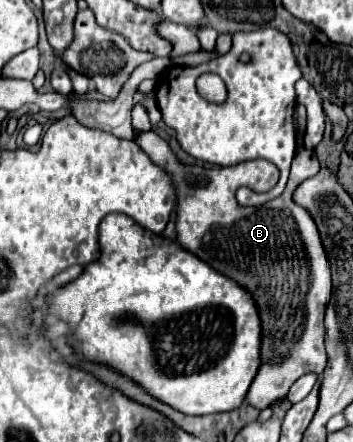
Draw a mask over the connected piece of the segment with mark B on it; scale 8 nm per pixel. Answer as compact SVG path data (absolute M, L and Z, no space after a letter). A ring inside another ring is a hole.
M154 57L152 61L144 63L128 77L118 97L108 99L108 103L88 97L74 97L74 93L38 95L36 91L32 101L42 111L58 111L62 107L68 107L82 125L96 127L116 137L126 137L138 143L158 167L164 167L168 171L178 197L178 243L210 263L222 275L232 277L256 299L262 317L262 367L248 391L246 401L263 410L274 401L284 399L298 377L310 371L318 371L320 375L326 367L322 319L332 293L330 263L312 215L292 199L296 187L320 171L320 163L312 149L298 145L284 193L272 201L266 201L262 207L240 207L236 201L236 189L242 185L250 185L250 189L254 191L272 189L278 181L278 169L274 165L264 159L248 161L236 167L212 169L186 165L174 155L170 145L158 133L134 131L130 121L134 93L144 79L158 77L166 67L170 67L170 57Z

